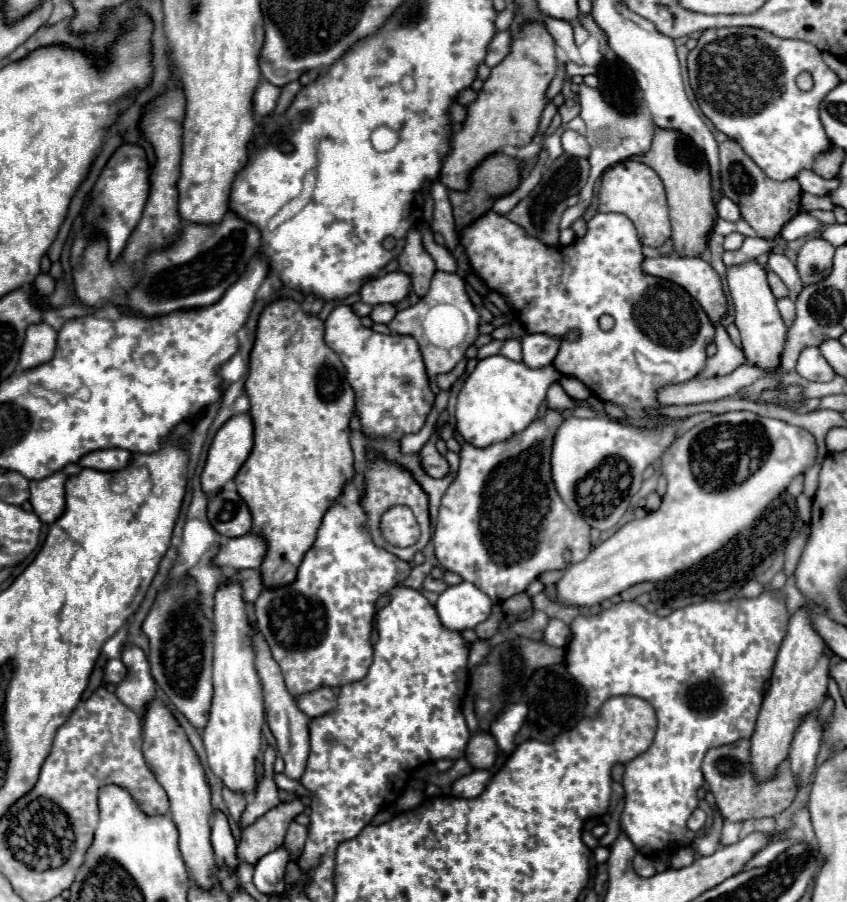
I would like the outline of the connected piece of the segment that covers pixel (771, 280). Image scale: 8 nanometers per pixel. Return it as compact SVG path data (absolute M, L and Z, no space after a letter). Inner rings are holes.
M768 272L768 284L770 284L770 288L772 288L772 292L774 292L776 298L786 298L786 296L788 296L788 288L786 288L786 284L784 284L776 274Z

